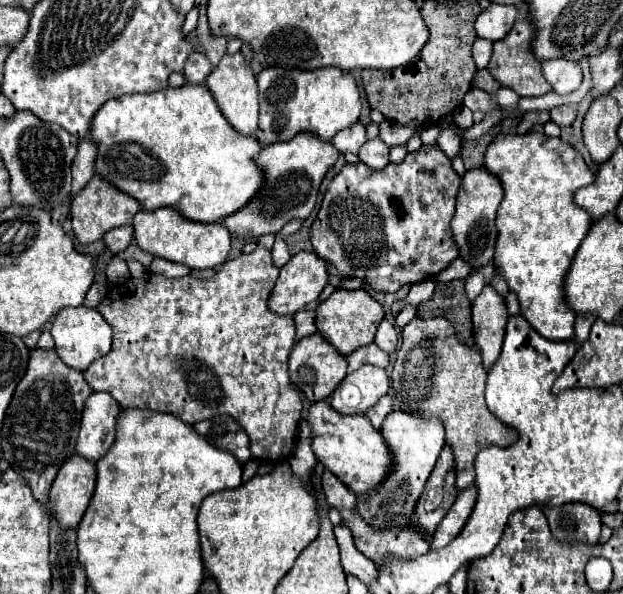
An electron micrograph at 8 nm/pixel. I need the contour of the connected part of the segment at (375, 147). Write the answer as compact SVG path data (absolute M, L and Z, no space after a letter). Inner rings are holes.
M374 138L374 140L366 140L364 146L360 146L358 156L364 164L372 166L374 170L380 170L390 162L388 152L390 152L390 148L380 138Z

